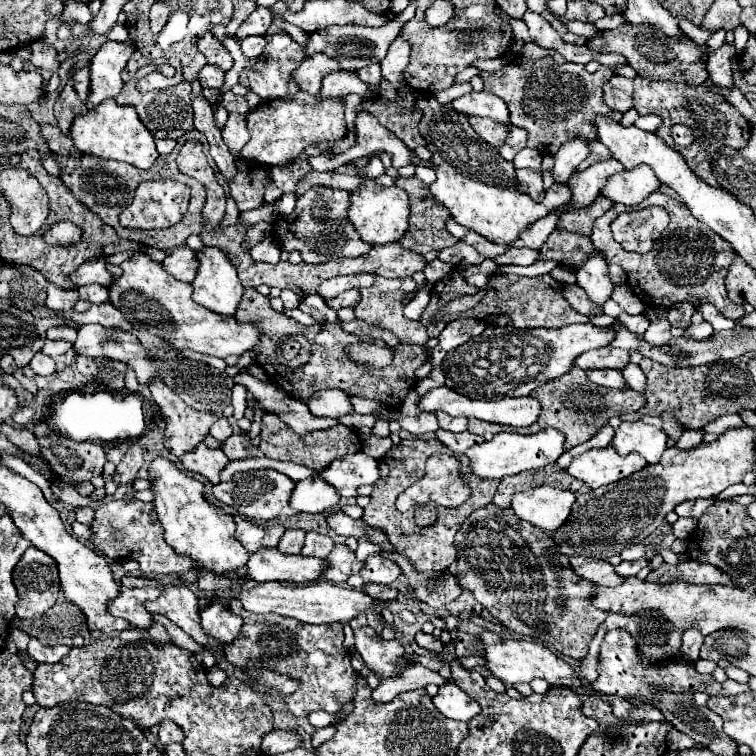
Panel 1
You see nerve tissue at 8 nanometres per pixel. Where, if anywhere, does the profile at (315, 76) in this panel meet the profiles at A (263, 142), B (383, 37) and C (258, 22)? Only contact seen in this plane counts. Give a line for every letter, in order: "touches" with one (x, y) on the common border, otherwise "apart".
A: touches (310, 93)
B: touches (326, 55)
C: apart

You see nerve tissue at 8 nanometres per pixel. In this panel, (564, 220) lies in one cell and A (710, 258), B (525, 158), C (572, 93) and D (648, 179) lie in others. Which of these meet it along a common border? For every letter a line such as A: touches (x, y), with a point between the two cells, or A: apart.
A: touches (599, 217)
B: apart
C: apart
D: touches (606, 197)

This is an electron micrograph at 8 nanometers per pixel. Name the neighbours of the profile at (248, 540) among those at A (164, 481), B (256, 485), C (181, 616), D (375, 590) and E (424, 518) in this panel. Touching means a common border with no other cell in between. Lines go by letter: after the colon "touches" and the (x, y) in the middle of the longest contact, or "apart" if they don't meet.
A: touches (236, 536)
B: touches (255, 519)
C: apart
D: apart
E: apart

